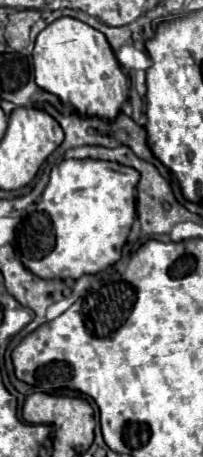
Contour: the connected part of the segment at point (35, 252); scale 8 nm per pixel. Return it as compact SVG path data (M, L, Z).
M62 160L50 172L50 180L42 198L36 202L34 212L30 212L18 224L16 232L16 256L18 260L38 278L80 278L82 274L98 274L104 268L120 260L120 250L128 238L132 222L136 218L136 184L140 174L118 162L108 160Z

